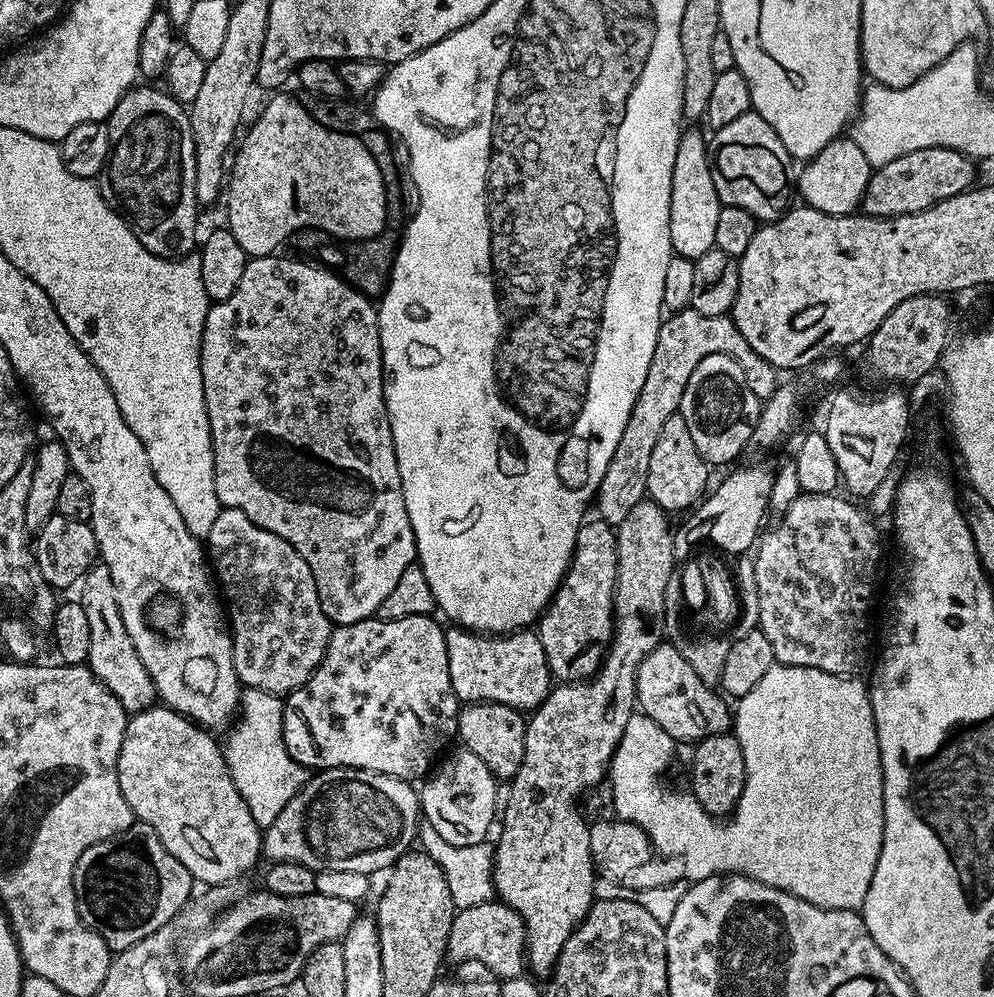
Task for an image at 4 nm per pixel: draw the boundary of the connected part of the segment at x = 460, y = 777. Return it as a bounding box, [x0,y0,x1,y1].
[418,750,498,846]

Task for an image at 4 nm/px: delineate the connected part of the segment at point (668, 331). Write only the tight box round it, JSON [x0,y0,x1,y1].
[594,306,782,526]

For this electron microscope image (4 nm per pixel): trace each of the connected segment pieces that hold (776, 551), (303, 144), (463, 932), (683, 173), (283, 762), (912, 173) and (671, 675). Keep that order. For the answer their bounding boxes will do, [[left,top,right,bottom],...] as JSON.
[[754,492,880,677],[226,96,390,258],[448,902,526,980],[670,131,722,260],[222,688,302,826],[863,148,977,215],[636,642,734,742]]

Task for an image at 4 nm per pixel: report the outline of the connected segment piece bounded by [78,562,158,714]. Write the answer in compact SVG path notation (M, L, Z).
M103 562L93 564L84 579L79 581L79 588L78 599L90 622L88 667L106 685L110 694L122 702L125 712L131 714L153 707L158 700L156 687L146 666L142 666L142 658L138 658L138 650L134 650L134 642L130 642L130 634L122 622L122 614L118 610L118 594L114 590L110 570Z

